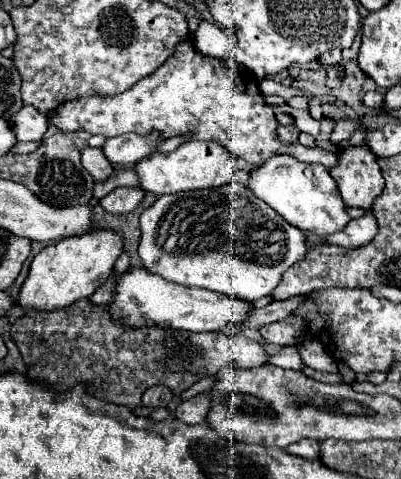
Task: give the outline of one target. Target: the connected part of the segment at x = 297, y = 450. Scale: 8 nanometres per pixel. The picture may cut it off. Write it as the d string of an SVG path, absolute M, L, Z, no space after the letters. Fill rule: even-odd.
M300 440L288 448L284 448L284 452L292 454L292 456L300 456L300 458L306 458L306 460L318 460L318 452L320 452L320 446L318 442L314 440Z

